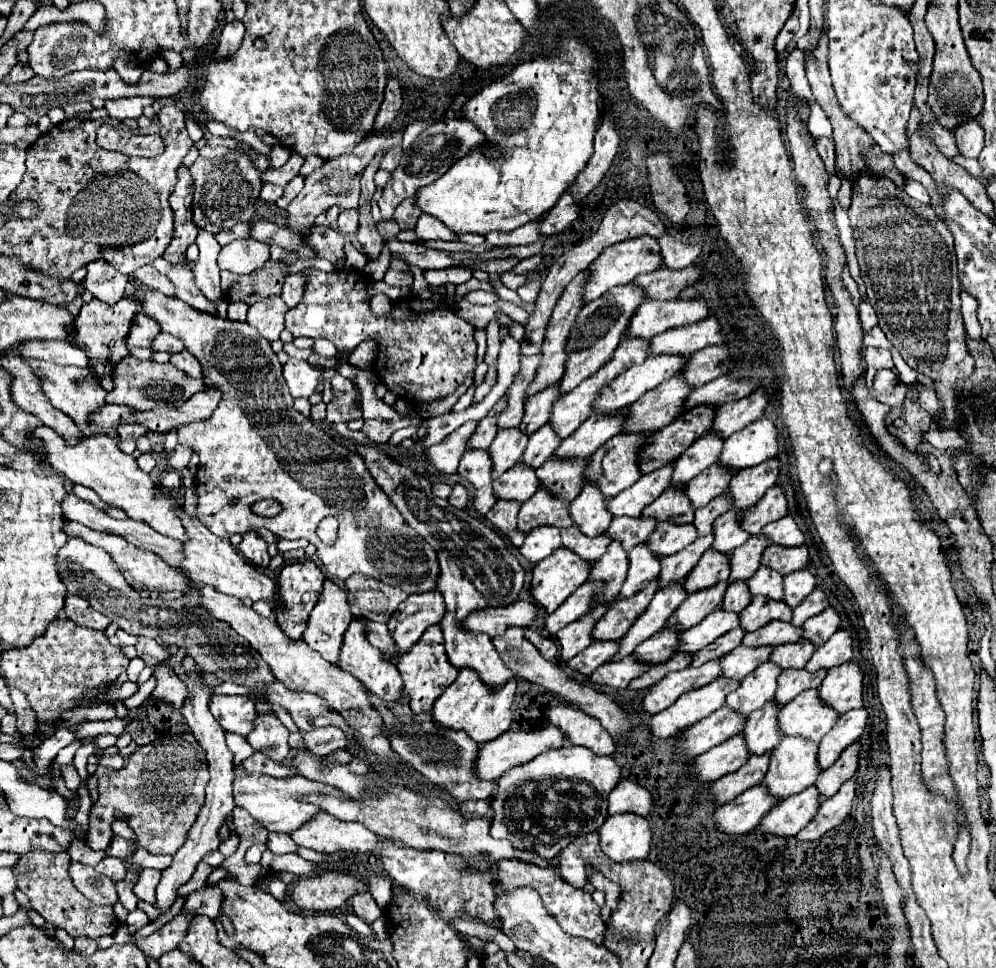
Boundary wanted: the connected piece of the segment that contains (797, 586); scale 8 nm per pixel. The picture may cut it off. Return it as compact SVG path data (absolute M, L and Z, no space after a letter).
M797 570L783 578L783 602L791 608L801 604L801 600L815 588L815 576L809 570Z

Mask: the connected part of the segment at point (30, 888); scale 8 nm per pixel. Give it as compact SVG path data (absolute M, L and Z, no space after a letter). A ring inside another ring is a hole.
M45 850L27 852L19 856L17 864L13 866L17 888L29 896L31 908L39 910L39 914L47 922L51 922L55 928L65 930L71 938L75 936L99 938L105 934L115 934L119 924L115 920L113 908L91 904L73 885L70 875L67 874L69 864L71 860L67 852L45 852Z

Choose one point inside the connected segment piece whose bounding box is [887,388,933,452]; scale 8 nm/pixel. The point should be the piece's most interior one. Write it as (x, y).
(916, 422)

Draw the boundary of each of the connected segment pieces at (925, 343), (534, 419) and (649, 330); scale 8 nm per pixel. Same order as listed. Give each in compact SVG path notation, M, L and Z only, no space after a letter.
M859 176L857 182L853 182L849 218L857 240L861 278L867 286L869 302L875 314L879 316L879 326L883 328L887 340L901 352L903 360L913 370L919 370L921 374L927 374L933 380L935 392L945 408L945 420L941 420L939 426L959 430L963 424L957 412L957 392L961 392L961 384L973 374L975 364L965 344L965 328L959 310L961 286L957 274L953 236L949 228L943 222L939 222L931 206L925 206L909 198L891 180L877 180L873 176Z
M557 384L545 388L545 392L539 392L537 396L531 396L525 400L525 416L521 420L519 430L525 434L533 434L537 432L543 424L547 424L549 420L549 410L553 408L553 404L557 402L557 398L561 398L561 394L557 392Z
M645 300L629 320L625 336L651 340L653 336L669 330L705 320L709 314L703 300Z

